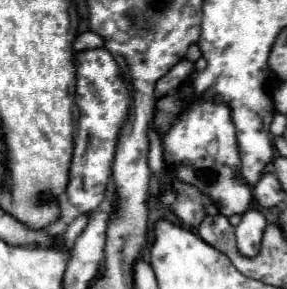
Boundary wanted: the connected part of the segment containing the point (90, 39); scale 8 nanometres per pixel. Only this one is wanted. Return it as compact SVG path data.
M93 31L81 33L73 43L75 51L87 51L87 49L99 49L99 47L103 47L103 39L99 35L95 35Z

